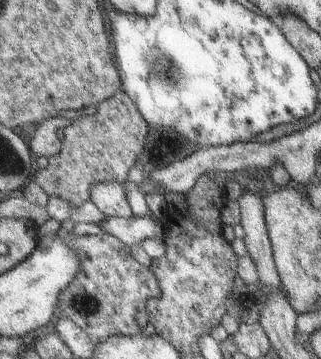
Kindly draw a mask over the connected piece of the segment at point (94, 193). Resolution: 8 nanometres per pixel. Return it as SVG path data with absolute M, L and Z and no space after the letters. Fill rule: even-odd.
M103 181L93 185L89 193L90 201L105 217L131 217L122 182Z

